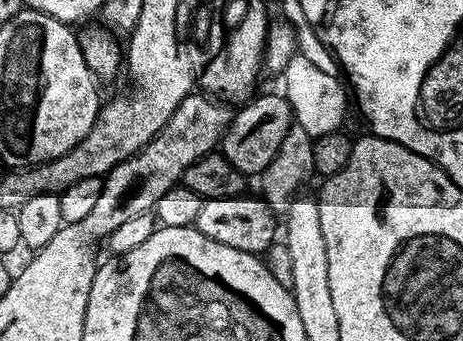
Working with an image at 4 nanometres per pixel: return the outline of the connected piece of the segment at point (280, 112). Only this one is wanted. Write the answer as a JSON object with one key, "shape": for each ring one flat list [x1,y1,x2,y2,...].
{"shape":[[280,92,265,93,262,97,254,96,248,103,242,104,241,109,232,114,225,136,221,139,219,152,225,156,227,163,246,175,260,175,275,159,286,138,288,129,293,126,293,112,289,100]]}

